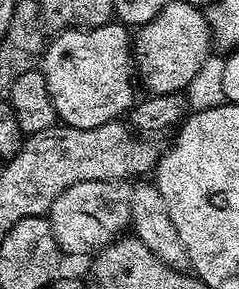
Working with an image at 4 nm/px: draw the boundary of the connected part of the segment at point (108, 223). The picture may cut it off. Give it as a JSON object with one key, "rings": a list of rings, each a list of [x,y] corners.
{"rings":[[[110,179],[109,181],[81,181],[77,185],[69,185],[57,201],[53,201],[49,212],[53,237],[57,241],[60,252],[67,255],[94,256],[108,247],[124,234],[123,230],[131,227],[131,187],[126,182]]]}

